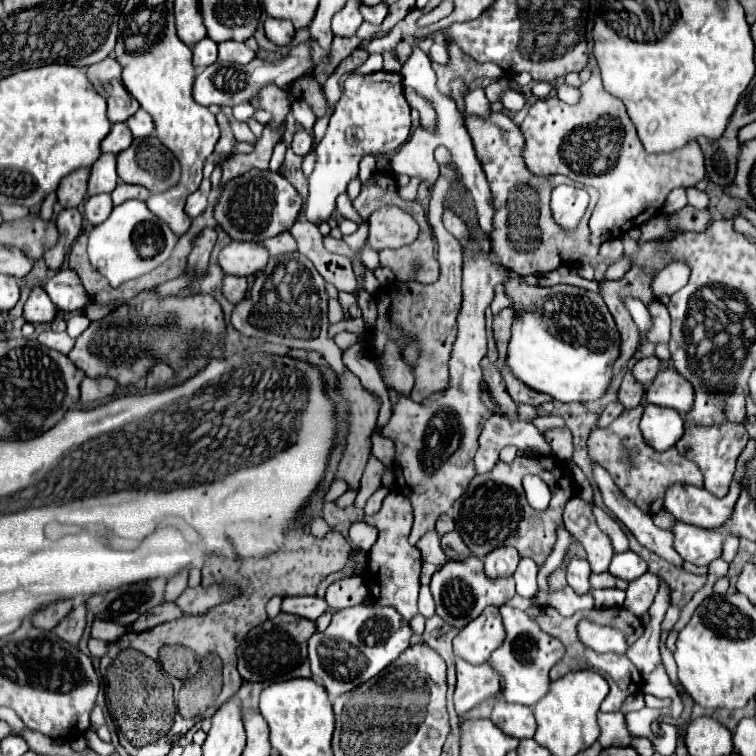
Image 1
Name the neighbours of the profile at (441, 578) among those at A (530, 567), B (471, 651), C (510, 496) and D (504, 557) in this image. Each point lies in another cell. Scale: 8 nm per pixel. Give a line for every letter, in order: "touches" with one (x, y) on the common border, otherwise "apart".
A: touches (515, 583)
B: touches (480, 614)
C: touches (476, 556)
D: touches (492, 577)

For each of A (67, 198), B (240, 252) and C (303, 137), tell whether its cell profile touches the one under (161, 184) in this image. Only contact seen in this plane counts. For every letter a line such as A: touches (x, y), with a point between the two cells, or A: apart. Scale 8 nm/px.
A: apart
B: apart
C: apart

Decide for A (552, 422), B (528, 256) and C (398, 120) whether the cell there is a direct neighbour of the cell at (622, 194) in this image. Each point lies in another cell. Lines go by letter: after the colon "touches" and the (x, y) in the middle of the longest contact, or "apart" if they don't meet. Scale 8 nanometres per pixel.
A: apart
B: touches (528, 168)
C: apart

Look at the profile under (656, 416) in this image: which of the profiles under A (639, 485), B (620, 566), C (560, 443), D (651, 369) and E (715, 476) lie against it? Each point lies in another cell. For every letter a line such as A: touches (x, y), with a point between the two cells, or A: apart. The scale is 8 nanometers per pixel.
A: touches (647, 441)
B: apart
C: apart
D: apart
E: touches (681, 437)

